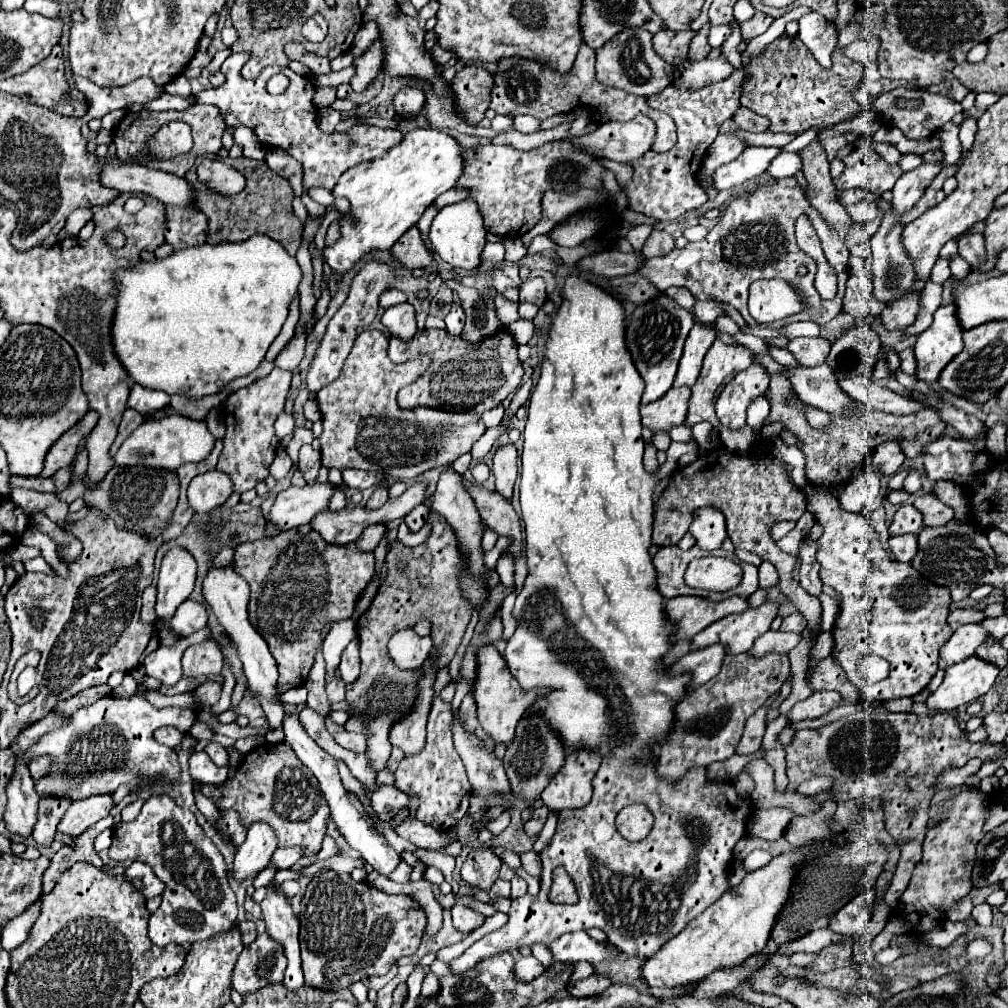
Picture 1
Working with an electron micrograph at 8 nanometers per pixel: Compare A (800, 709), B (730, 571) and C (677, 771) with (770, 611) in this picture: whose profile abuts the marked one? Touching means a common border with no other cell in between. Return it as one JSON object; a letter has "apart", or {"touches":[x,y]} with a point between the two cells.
{"A":"apart","B":"apart","C":{"touches":[738,653]}}

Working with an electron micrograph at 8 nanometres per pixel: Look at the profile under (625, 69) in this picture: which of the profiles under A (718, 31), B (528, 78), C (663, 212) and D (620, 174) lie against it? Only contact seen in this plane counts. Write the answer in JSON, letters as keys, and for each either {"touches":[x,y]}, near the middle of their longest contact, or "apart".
{"A":"apart","B":{"touches":[611,86]},"C":{"touches":[660,91]},"D":"apart"}

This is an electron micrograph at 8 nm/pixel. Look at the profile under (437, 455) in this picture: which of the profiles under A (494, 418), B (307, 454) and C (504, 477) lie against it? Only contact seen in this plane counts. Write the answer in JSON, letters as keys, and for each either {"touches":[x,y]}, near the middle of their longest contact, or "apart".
{"A":{"touches":[482,422]},"B":{"touches":[320,458]},"C":"apart"}

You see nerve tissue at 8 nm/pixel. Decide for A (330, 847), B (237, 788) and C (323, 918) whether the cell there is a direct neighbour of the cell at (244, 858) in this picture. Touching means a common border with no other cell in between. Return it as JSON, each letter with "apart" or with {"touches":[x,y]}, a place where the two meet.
{"A":"apart","B":{"touches":[270,828]},"C":"apart"}

